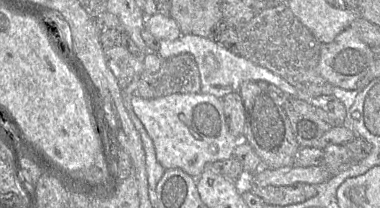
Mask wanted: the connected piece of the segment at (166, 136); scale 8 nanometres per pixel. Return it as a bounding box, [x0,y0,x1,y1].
[131,93,241,178]

